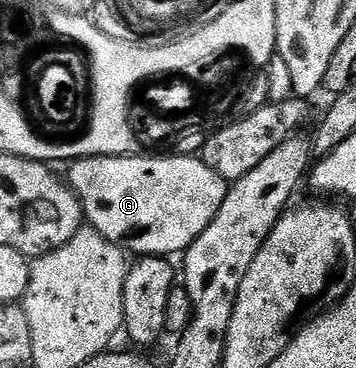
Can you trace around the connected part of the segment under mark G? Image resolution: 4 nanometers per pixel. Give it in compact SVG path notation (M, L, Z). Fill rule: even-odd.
M93 155L91 159L75 159L69 167L68 182L82 202L85 222L96 228L109 243L115 243L134 257L181 256L194 244L196 237L208 229L220 205L224 205L228 190L226 180L208 169L201 158L189 155Z

